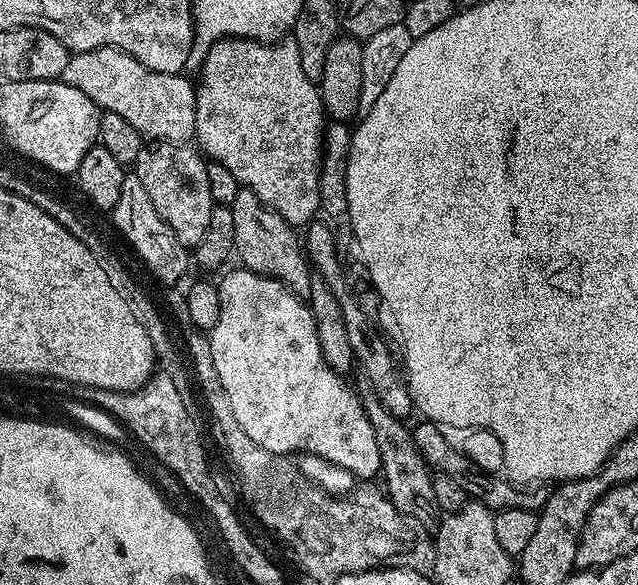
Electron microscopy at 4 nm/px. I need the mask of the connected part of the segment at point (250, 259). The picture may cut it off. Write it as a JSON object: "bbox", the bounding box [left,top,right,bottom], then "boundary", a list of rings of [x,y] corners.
{"bbox":[231,188,313,295],"boundary":[[[241,188],[237,200],[231,205],[235,229],[235,254],[246,269],[284,282],[294,294],[310,295],[313,267],[301,245],[296,227],[289,225],[279,213],[269,208],[257,196],[257,192]]]}

